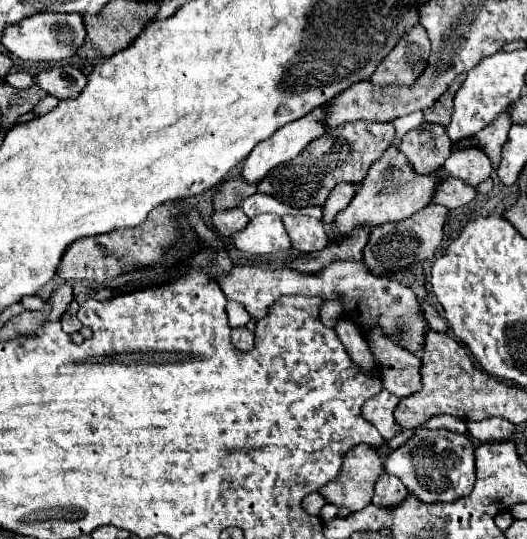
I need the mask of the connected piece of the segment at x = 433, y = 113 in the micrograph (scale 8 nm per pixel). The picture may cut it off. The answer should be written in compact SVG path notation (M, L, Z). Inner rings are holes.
M462 73L460 77L456 77L456 81L452 81L452 85L448 87L448 91L432 105L424 111L424 121L426 123L438 123L438 125L448 125L450 123L450 115L452 115L452 99L454 99L454 93L460 89L462 81L466 79L466 75Z

